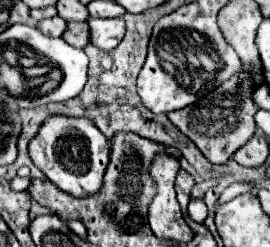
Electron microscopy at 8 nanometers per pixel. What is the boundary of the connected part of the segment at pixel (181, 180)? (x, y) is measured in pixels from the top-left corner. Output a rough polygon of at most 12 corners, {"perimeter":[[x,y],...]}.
{"perimeter":[[186,171],[176,177],[178,203],[184,219],[188,219],[190,189],[194,177]]}

